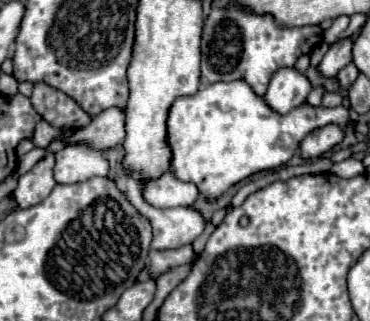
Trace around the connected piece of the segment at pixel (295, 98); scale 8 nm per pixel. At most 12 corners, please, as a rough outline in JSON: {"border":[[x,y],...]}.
{"border":[[294,66],[274,72],[264,98],[286,114],[312,84]]}

